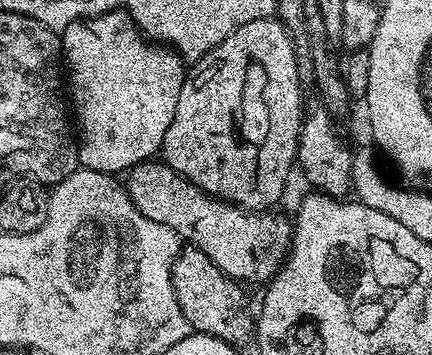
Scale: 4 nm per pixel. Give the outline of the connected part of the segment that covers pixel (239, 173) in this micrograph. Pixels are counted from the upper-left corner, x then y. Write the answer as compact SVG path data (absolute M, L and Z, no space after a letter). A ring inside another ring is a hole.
M277 18L268 20L247 20L244 26L235 28L224 42L220 42L208 54L204 54L199 60L193 61L192 67L187 71L186 81L180 90L180 102L176 106L176 114L172 118L172 126L164 134L164 142L160 149L161 159L172 170L180 173L185 180L191 180L193 184L208 193L216 196L228 204L237 204L248 212L265 212L273 209L273 204L282 196L286 188L286 179L290 176L290 167L295 167L298 154L298 136L301 134L304 109L302 110L302 93L304 87L297 78L296 54L291 40L291 35L286 31L282 21Z

